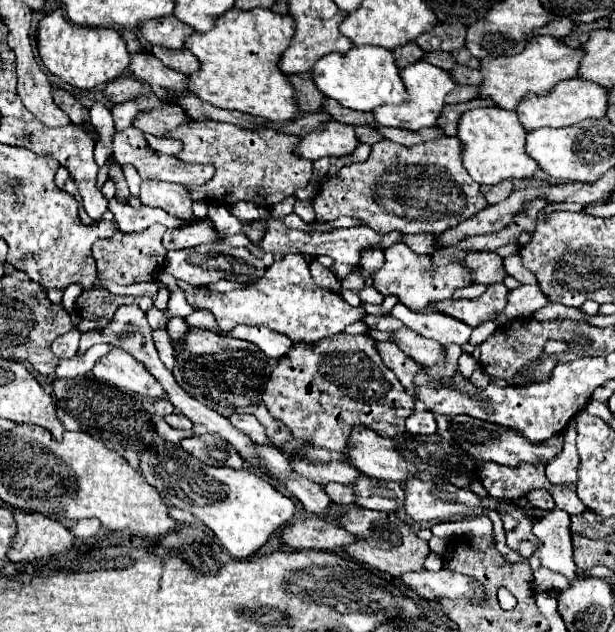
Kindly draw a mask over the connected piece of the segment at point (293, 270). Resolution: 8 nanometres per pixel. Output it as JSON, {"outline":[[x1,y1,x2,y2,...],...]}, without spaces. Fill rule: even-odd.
{"outline":[[286,255,282,261,272,263,266,269,264,277,258,283,248,285,246,289,236,289,228,293,202,289,200,293,186,293,186,301,196,311,208,309,214,315,218,327,224,331,230,331,236,325,264,325,290,337,294,343,316,343,328,335,344,331,344,327,360,321,366,315,364,307,350,307,332,291,318,287,312,281,306,259,302,255]]}

